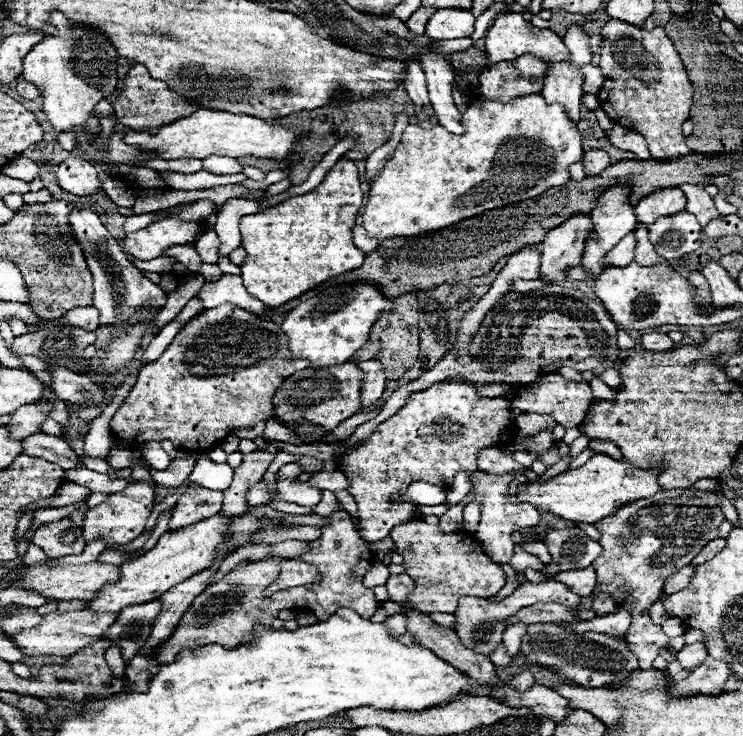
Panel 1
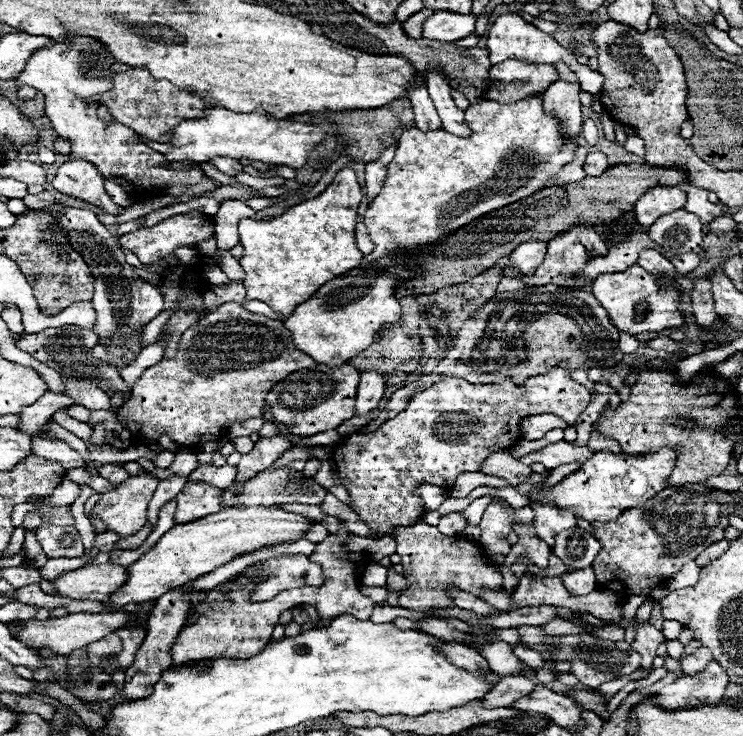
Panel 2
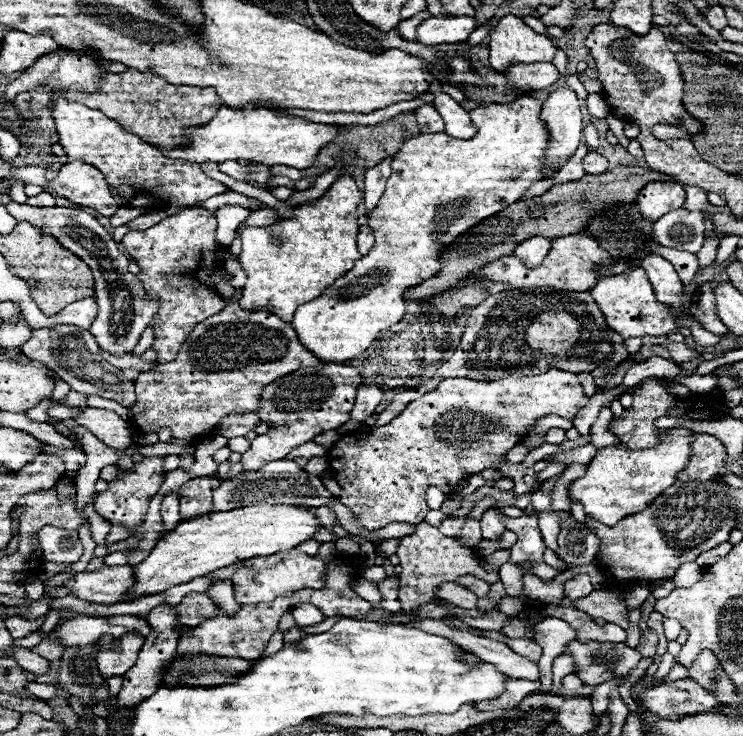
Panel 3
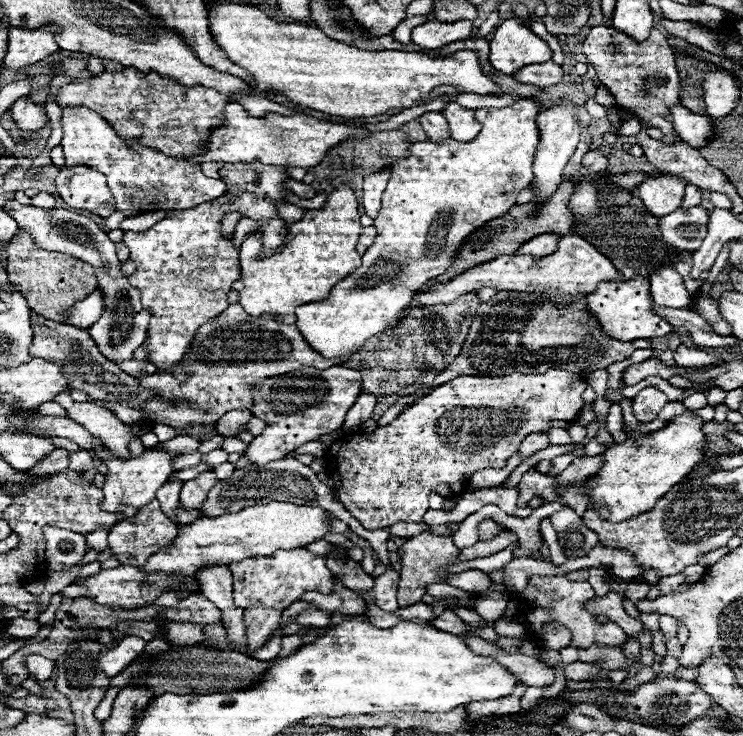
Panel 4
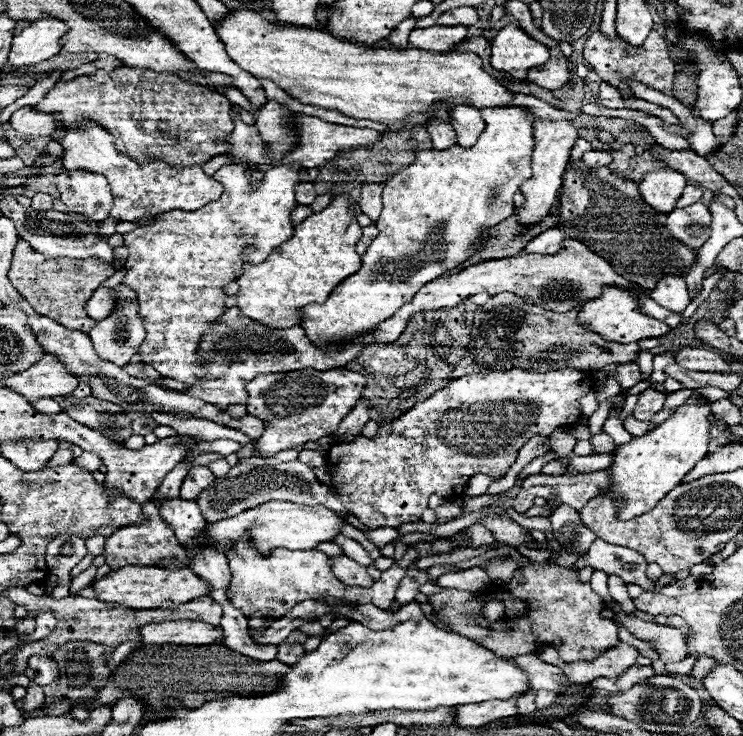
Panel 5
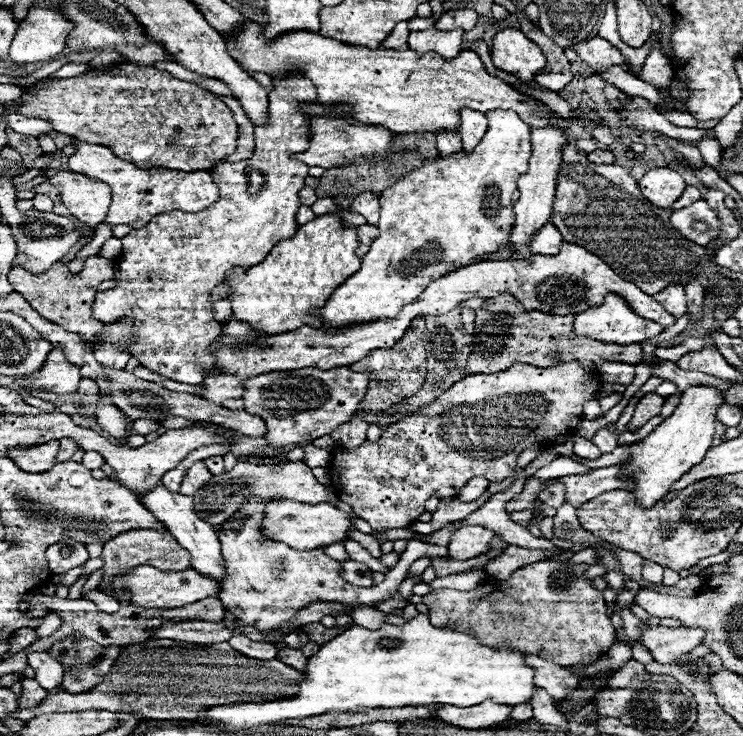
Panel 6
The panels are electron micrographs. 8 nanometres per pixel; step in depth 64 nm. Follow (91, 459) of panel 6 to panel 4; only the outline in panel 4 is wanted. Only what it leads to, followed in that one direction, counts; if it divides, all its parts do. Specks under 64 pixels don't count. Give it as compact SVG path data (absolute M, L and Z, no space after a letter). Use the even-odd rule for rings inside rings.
M80 450L80 452L72 452L70 454L70 468L74 470L90 470L94 466L94 456L88 450Z

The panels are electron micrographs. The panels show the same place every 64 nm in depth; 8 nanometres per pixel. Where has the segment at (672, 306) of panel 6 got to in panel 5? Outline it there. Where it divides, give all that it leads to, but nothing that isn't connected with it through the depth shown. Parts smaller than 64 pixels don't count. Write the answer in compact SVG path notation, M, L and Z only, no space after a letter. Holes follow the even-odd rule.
M666 276L658 280L656 290L648 292L652 300L662 304L670 312L684 312L684 308L690 304L690 296L686 290L686 282L682 276Z

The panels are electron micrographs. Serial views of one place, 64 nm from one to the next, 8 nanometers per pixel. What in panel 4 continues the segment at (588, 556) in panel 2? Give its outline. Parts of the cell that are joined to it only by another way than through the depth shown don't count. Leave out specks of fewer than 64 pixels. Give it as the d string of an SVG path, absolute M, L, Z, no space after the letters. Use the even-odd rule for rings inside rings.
M568 506L552 514L550 522L558 532L558 542L562 544L568 558L586 556L598 544L598 536L590 532L582 522L582 518Z

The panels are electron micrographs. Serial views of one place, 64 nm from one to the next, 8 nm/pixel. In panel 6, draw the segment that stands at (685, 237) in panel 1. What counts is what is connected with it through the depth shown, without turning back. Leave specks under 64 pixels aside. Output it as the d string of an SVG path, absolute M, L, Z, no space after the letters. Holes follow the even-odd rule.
M698 200L682 210L674 210L670 222L696 244L710 244L710 240L720 234L718 214L704 200Z

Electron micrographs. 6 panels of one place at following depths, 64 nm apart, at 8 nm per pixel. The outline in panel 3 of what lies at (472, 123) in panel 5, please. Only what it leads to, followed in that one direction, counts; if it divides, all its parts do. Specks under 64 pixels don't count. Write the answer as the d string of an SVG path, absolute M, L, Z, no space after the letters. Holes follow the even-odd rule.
M432 84L430 92L434 94L434 106L440 112L440 116L446 122L446 132L450 136L456 136L460 140L468 140L476 136L476 126L470 122L468 110L464 110L456 100L452 100L448 94L440 92L440 84Z

